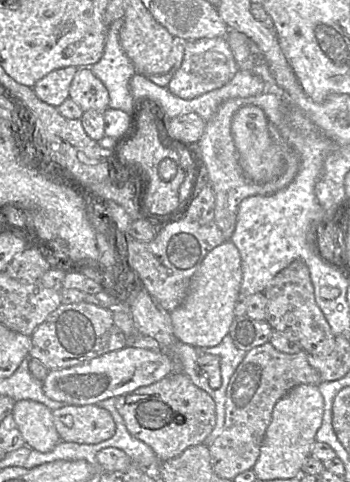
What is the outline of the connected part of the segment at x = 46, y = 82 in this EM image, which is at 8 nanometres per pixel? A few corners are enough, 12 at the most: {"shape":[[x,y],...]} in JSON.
{"shape":[[64,67],[34,85],[36,96],[60,106],[78,69]]}

